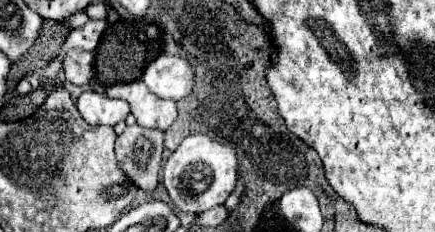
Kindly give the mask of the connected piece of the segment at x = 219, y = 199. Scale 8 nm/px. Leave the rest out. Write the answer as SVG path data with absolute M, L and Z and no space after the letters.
M204 134L184 138L164 166L164 186L172 202L188 214L202 214L218 204L224 204L224 200L236 186L236 178L238 178L238 158L234 148L218 144Z

